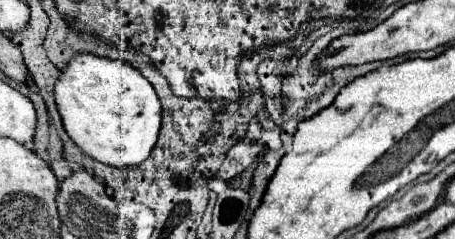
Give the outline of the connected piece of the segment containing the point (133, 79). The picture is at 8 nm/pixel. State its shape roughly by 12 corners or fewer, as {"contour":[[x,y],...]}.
{"contour":[[78,53],[54,101],[90,157],[128,167],[160,101],[128,61]]}

